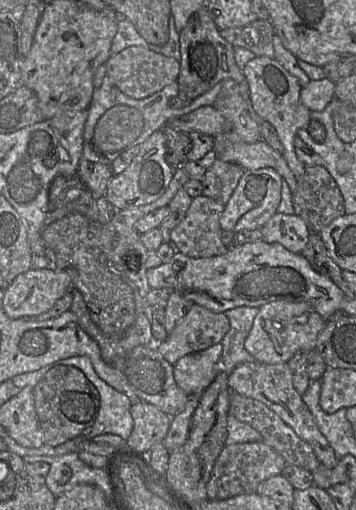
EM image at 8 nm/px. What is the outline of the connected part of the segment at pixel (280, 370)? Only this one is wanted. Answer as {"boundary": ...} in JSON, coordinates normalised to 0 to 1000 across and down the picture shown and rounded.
{"boundary":[[[728,710],[683,712],[666,718],[638,743],[649,769],[725,784],[775,810],[826,847],[879,880],[896,906],[935,920],[949,902],[919,861],[893,841],[888,825],[820,751],[820,735],[806,712],[744,714]]]}

